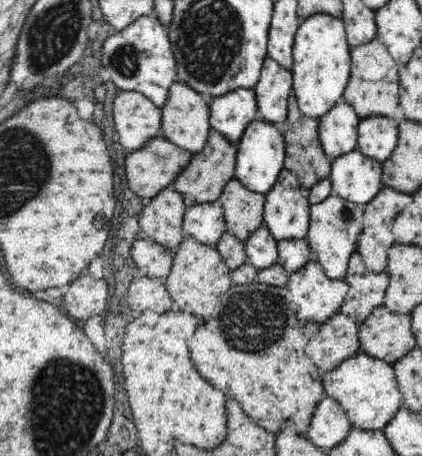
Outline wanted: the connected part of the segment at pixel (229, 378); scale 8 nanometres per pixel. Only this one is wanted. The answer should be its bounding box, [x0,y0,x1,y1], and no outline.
[190,281,325,438]

